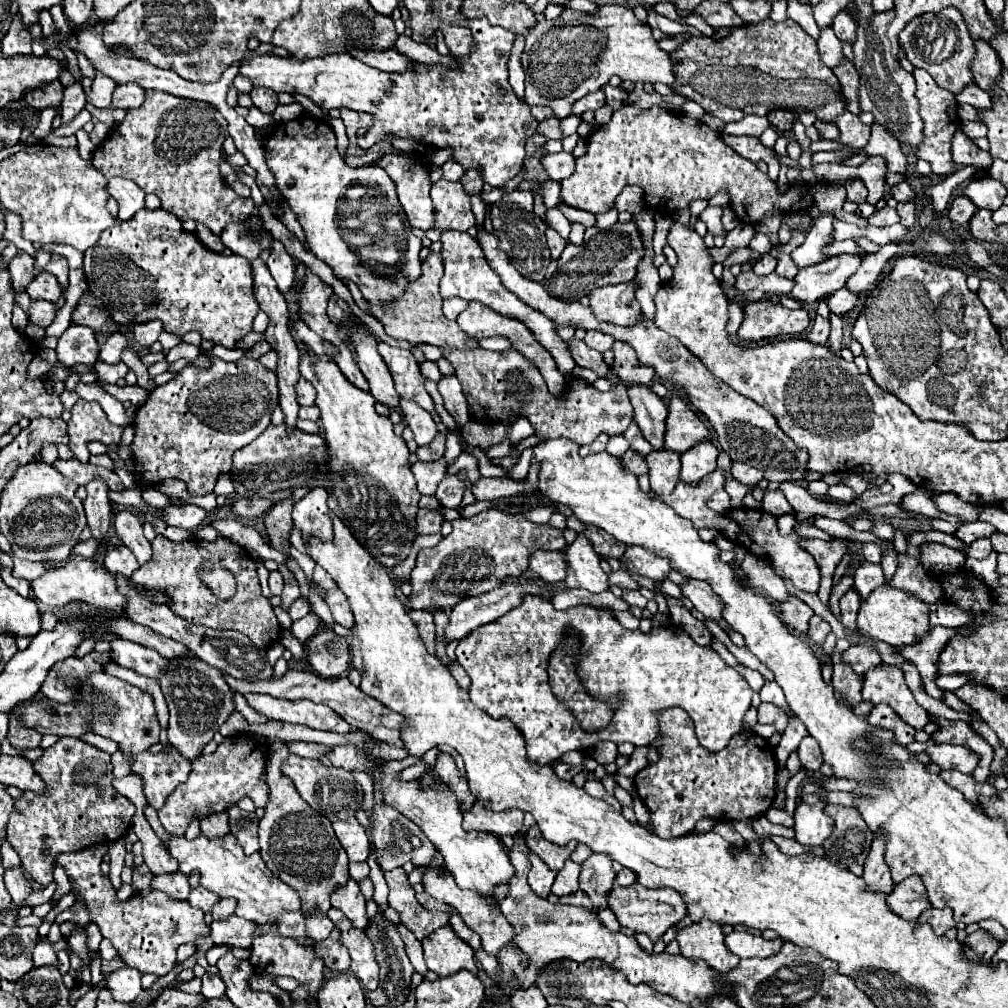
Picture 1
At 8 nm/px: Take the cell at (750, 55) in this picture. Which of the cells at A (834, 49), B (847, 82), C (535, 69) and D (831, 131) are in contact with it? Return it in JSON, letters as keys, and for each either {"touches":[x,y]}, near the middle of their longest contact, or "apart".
{"A":{"touches":[818,56]},"B":{"touches":[841,88]},"C":{"touches":[673,70]},"D":{"touches":[826,121]}}

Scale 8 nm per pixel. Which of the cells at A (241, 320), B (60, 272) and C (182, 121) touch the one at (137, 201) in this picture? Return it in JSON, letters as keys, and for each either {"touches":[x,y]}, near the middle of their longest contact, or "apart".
{"A":{"touches":[131,217]},"B":"apart","C":{"touches":[130,180]}}

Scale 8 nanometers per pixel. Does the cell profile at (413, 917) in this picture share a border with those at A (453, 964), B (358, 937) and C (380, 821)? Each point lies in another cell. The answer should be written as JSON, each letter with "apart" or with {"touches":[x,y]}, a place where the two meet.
{"A":{"touches":[433,932]},"B":"apart","C":{"touches":[393,868]}}

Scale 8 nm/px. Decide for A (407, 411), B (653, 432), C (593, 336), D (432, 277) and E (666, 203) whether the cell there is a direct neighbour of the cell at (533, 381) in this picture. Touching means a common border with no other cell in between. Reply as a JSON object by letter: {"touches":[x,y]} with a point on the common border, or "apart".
{"A":"apart","B":{"touches":[630,402]},"C":"apart","D":{"touches":[460,349]},"E":"apart"}

